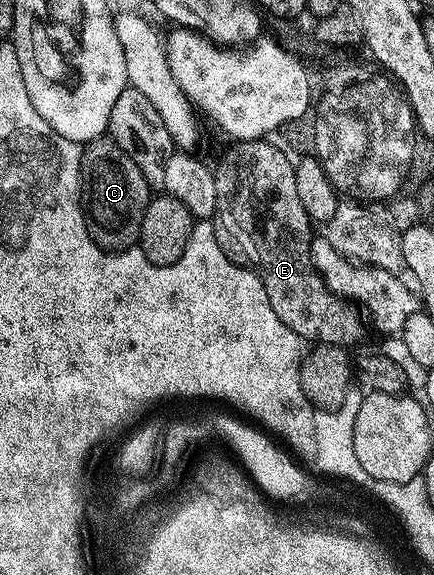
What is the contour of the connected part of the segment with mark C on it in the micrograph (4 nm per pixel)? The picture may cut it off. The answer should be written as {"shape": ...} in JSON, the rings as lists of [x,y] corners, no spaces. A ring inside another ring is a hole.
{"shape":[[[109,136],[94,138],[85,143],[82,151],[82,188],[81,196],[86,212],[86,227],[94,241],[107,252],[126,252],[138,246],[140,224],[144,224],[144,212],[152,197],[150,185],[144,180],[140,168],[114,143]]]}

